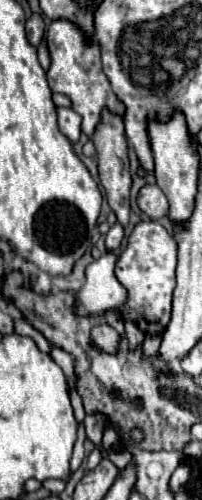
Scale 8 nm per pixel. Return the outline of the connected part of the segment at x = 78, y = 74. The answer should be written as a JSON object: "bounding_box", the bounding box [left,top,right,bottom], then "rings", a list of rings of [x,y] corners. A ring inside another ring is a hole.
{"bounding_box":[46,20,124,136],"rings":[[[56,20],[48,26],[46,34],[48,52],[50,52],[50,70],[48,70],[48,84],[52,92],[60,92],[70,98],[72,110],[82,116],[82,132],[90,136],[94,132],[94,126],[98,124],[98,114],[102,112],[102,106],[110,106],[110,110],[118,110],[118,114],[124,114],[122,102],[114,96],[108,78],[102,72],[100,64],[100,46],[88,44],[86,38],[82,38],[82,32],[72,22]]]}

